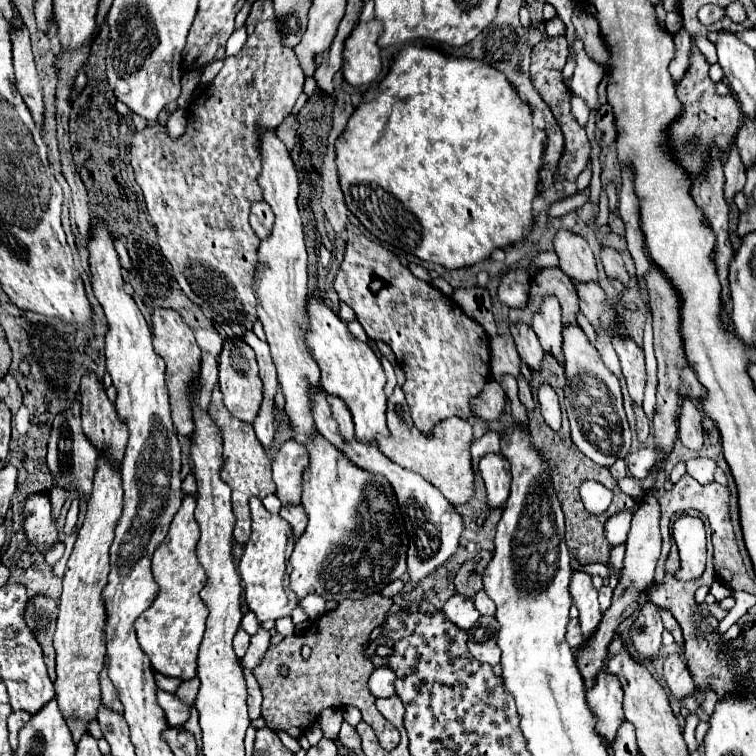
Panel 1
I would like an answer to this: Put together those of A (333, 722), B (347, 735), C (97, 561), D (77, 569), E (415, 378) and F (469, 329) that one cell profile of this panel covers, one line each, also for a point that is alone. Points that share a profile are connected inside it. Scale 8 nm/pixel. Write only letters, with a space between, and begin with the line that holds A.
A
B
C D
E F

